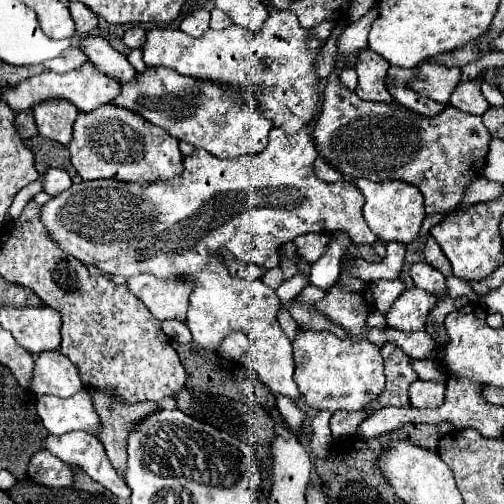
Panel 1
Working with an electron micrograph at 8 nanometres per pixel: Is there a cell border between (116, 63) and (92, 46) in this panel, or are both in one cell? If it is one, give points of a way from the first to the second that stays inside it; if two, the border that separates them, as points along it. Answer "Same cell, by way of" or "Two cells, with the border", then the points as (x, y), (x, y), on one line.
Same cell, by way of (106, 52)

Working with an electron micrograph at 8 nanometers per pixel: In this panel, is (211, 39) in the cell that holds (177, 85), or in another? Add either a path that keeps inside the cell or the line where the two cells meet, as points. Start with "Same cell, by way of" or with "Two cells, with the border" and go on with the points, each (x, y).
Two cells, with the border (149, 67), (161, 66), (165, 67), (166, 70), (176, 71), (182, 76), (220, 83), (222, 86), (225, 86), (229, 97), (235, 100)

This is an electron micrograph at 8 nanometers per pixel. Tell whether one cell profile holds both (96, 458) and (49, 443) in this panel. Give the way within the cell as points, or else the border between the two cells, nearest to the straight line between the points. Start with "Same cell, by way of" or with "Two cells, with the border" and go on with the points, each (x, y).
Same cell, by way of (87, 459)

